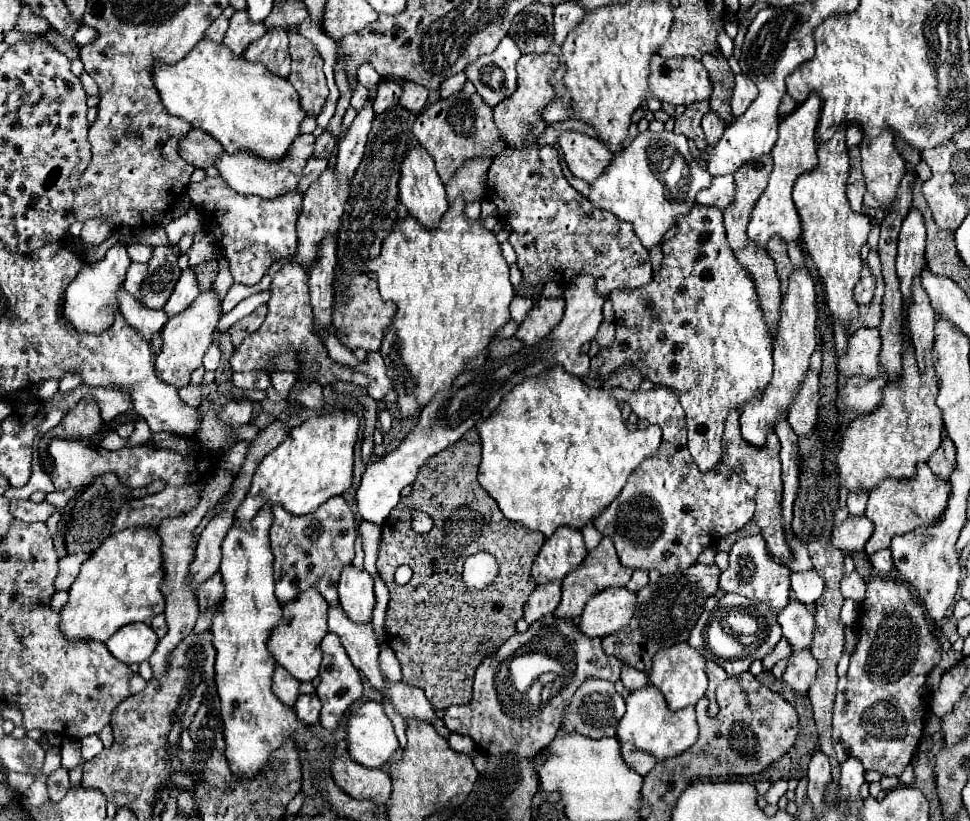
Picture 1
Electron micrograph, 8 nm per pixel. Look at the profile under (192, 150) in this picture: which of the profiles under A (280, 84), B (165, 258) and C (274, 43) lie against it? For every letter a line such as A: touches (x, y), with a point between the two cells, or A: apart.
A: touches (212, 136)
B: apart
C: apart

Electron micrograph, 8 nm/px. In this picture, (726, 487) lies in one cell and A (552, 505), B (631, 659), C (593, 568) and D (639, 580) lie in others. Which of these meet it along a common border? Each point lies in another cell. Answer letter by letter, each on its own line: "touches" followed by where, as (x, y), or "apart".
A: touches (636, 467)
B: touches (680, 573)
C: touches (617, 554)
D: touches (641, 569)

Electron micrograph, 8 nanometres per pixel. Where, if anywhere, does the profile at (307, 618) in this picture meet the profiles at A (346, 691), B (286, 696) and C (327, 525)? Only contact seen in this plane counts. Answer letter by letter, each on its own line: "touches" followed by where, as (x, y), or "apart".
A: touches (321, 652)
B: touches (288, 672)
C: touches (307, 590)

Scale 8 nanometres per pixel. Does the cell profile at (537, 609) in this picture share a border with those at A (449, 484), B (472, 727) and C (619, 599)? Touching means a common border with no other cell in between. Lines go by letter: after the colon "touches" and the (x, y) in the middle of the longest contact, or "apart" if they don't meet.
A: touches (527, 600)
B: touches (541, 618)
C: apart

